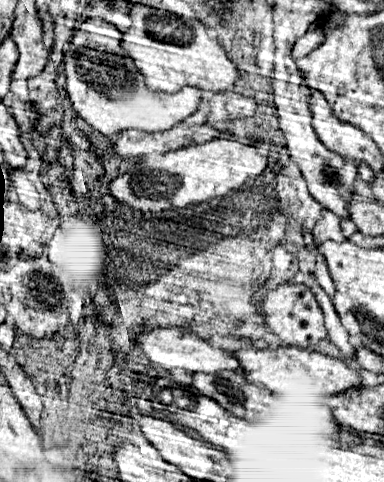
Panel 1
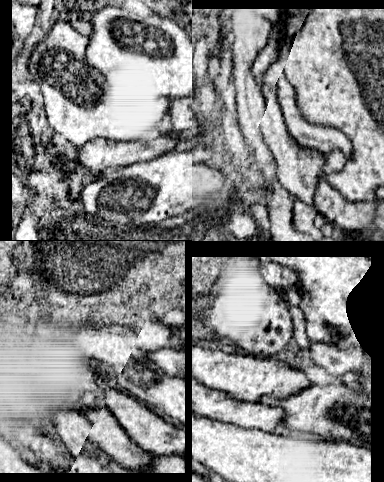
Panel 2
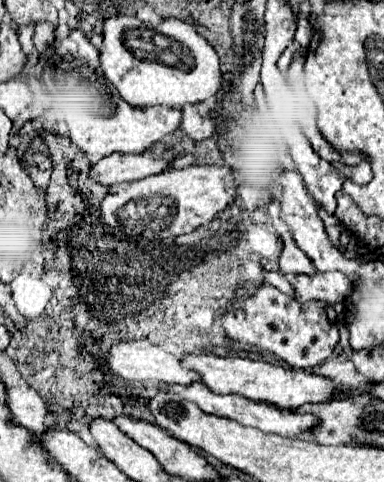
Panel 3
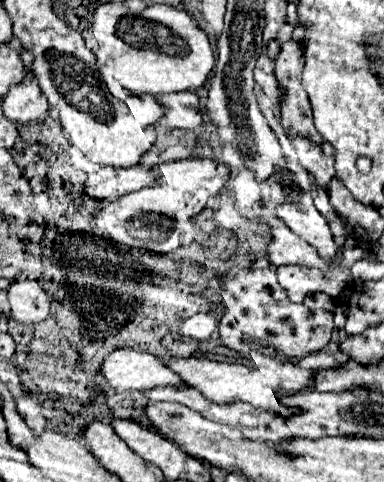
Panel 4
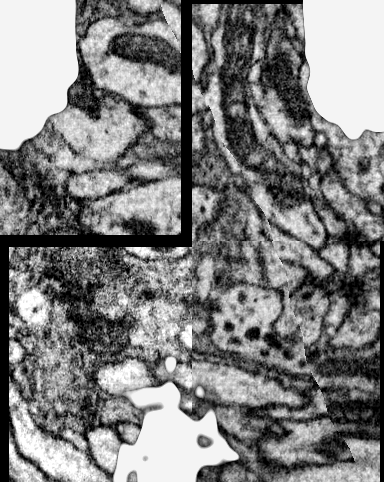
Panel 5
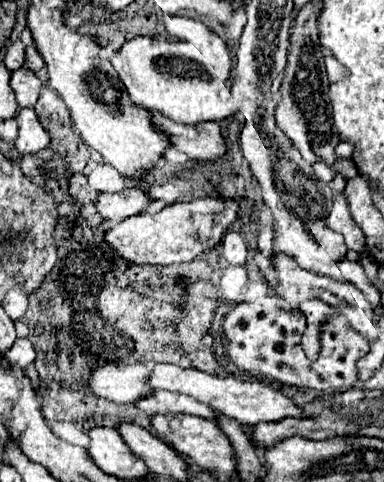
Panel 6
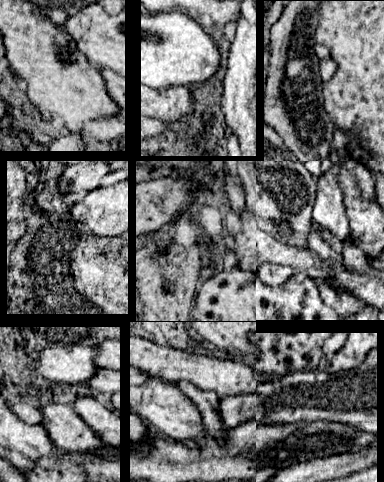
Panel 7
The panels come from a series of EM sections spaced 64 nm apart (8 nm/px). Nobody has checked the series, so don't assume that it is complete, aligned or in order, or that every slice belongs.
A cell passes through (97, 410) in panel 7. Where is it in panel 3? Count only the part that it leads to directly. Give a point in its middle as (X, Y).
(177, 458)

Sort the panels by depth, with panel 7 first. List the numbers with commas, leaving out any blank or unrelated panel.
7, 6, 5, 4, 3, 2, 1

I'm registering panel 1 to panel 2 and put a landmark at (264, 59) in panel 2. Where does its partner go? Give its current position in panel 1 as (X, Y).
(301, 41)

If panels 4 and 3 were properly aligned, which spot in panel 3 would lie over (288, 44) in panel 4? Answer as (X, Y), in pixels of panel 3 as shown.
(292, 54)

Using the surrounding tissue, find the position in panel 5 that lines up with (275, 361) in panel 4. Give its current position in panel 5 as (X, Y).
(281, 383)

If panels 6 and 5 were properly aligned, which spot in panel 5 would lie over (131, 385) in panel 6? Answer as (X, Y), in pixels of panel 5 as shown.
(119, 379)

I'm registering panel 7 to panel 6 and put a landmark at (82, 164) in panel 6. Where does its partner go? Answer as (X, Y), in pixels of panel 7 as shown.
(45, 132)

